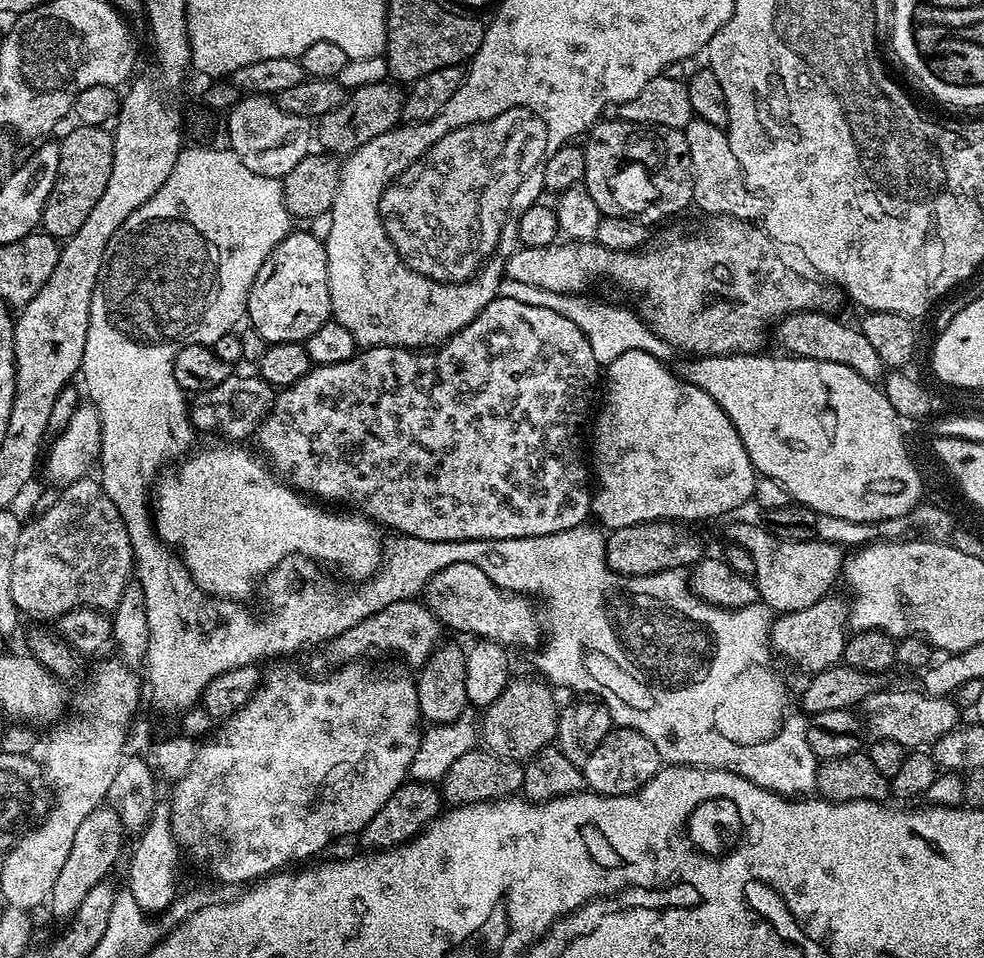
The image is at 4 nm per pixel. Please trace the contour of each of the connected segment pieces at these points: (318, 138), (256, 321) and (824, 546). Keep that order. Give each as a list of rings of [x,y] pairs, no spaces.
[[[395,83],[392,84],[364,84],[356,89],[353,87],[346,102],[342,102],[338,110],[330,110],[315,121],[315,143],[321,144],[325,153],[344,158],[348,153],[358,150],[358,146],[366,146],[370,138],[378,138],[378,134],[386,134],[397,127],[404,114],[404,92],[396,89]]]
[[[310,230],[289,232],[262,262],[262,270],[254,278],[248,291],[247,323],[262,334],[265,345],[278,342],[303,342],[318,330],[332,315],[328,259],[325,241],[314,238]]]
[[[759,523],[756,524],[732,524],[728,528],[728,536],[735,547],[746,550],[750,558],[754,558],[755,586],[760,591],[760,600],[773,613],[806,610],[833,591],[831,588],[836,580],[838,584],[846,563],[843,547],[819,539],[802,542],[783,540]]]

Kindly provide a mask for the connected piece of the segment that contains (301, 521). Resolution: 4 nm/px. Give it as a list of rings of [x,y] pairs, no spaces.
[[[236,442],[216,443],[220,444],[185,455],[173,472],[165,471],[154,484],[154,531],[165,545],[175,549],[199,591],[201,588],[224,600],[244,600],[258,588],[261,578],[278,568],[284,560],[296,557],[321,565],[333,564],[341,568],[352,582],[363,582],[379,572],[382,563],[381,529],[367,516],[339,516],[336,512],[327,512],[319,508],[324,506],[305,498],[281,480],[255,451],[252,453],[244,448],[248,446]]]

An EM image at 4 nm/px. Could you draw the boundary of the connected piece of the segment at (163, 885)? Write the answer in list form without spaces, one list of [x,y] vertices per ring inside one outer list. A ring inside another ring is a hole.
[[[157,801],[149,820],[139,833],[139,840],[132,852],[128,866],[127,889],[130,890],[136,902],[145,913],[163,913],[178,894],[175,886],[178,860],[182,858],[179,845],[173,837],[173,826],[170,822],[170,810],[172,805],[169,801]]]

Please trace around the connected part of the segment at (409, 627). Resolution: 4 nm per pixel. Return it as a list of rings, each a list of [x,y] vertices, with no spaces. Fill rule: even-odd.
[[[419,599],[399,600],[382,610],[372,612],[358,626],[338,634],[332,640],[321,643],[308,660],[307,671],[327,674],[339,670],[345,664],[363,661],[363,656],[401,656],[408,664],[419,666],[441,643],[442,625],[436,616]]]

